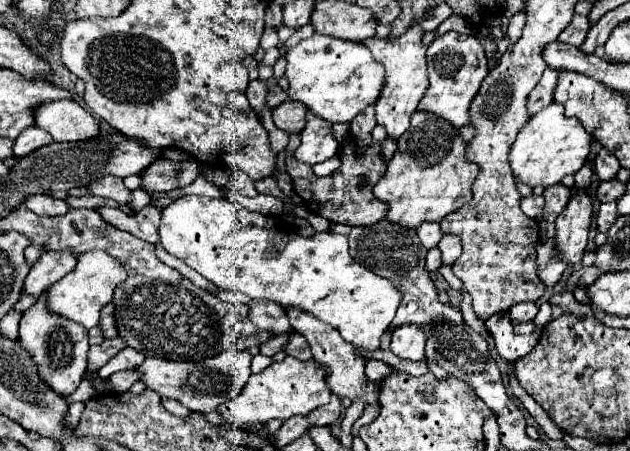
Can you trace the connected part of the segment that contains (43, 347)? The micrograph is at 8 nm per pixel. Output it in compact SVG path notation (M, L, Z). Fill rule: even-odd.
M40 298L32 308L24 312L20 320L18 340L22 348L32 356L38 376L44 380L44 384L50 390L54 390L60 396L72 394L76 390L76 386L80 384L86 372L86 352L90 346L88 330L84 326L78 326L76 322L68 322L66 318L58 318L58 314L50 314L46 310L44 298Z

